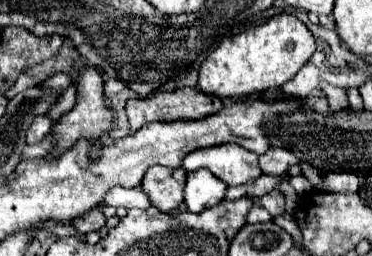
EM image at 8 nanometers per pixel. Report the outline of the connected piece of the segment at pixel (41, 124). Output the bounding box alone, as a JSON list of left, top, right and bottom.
[26,115,52,145]

